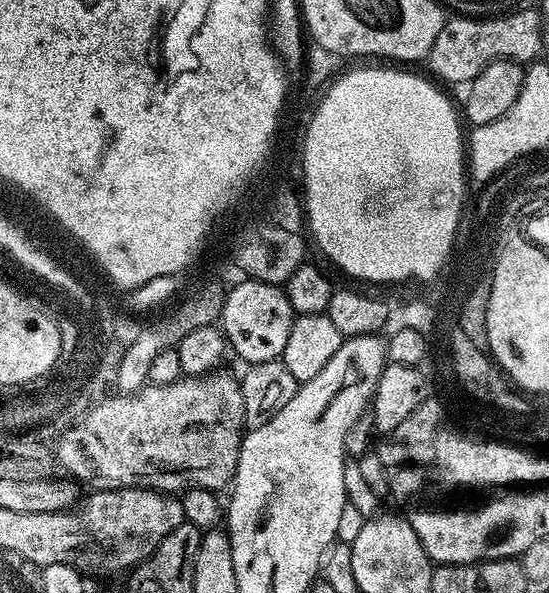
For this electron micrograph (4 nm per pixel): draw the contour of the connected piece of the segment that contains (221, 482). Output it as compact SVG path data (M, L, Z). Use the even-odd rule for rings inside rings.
M211 374L201 378L183 378L172 382L168 386L156 386L147 383L133 394L122 394L117 397L119 400L103 398L97 403L97 411L93 412L81 425L74 428L73 432L64 432L65 444L62 444L62 454L58 460L71 472L75 481L83 485L91 484L89 487L94 490L105 490L108 488L153 488L156 492L167 494L182 494L192 488L203 488L209 492L217 493L218 488L229 489L231 487L236 466L240 458L240 446L246 419L244 418L244 398L242 397L241 383L233 375L227 374L224 378L219 378L217 374Z

